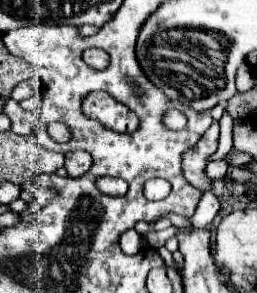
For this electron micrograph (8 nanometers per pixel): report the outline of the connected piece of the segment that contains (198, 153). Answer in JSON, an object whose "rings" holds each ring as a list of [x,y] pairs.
{"rings":[[[214,122],[210,130],[206,130],[206,134],[200,138],[194,150],[188,150],[184,154],[182,166],[184,166],[186,180],[202,192],[212,190],[212,180],[206,176],[206,164],[210,156],[216,152],[216,148],[218,148],[218,122]]]}

